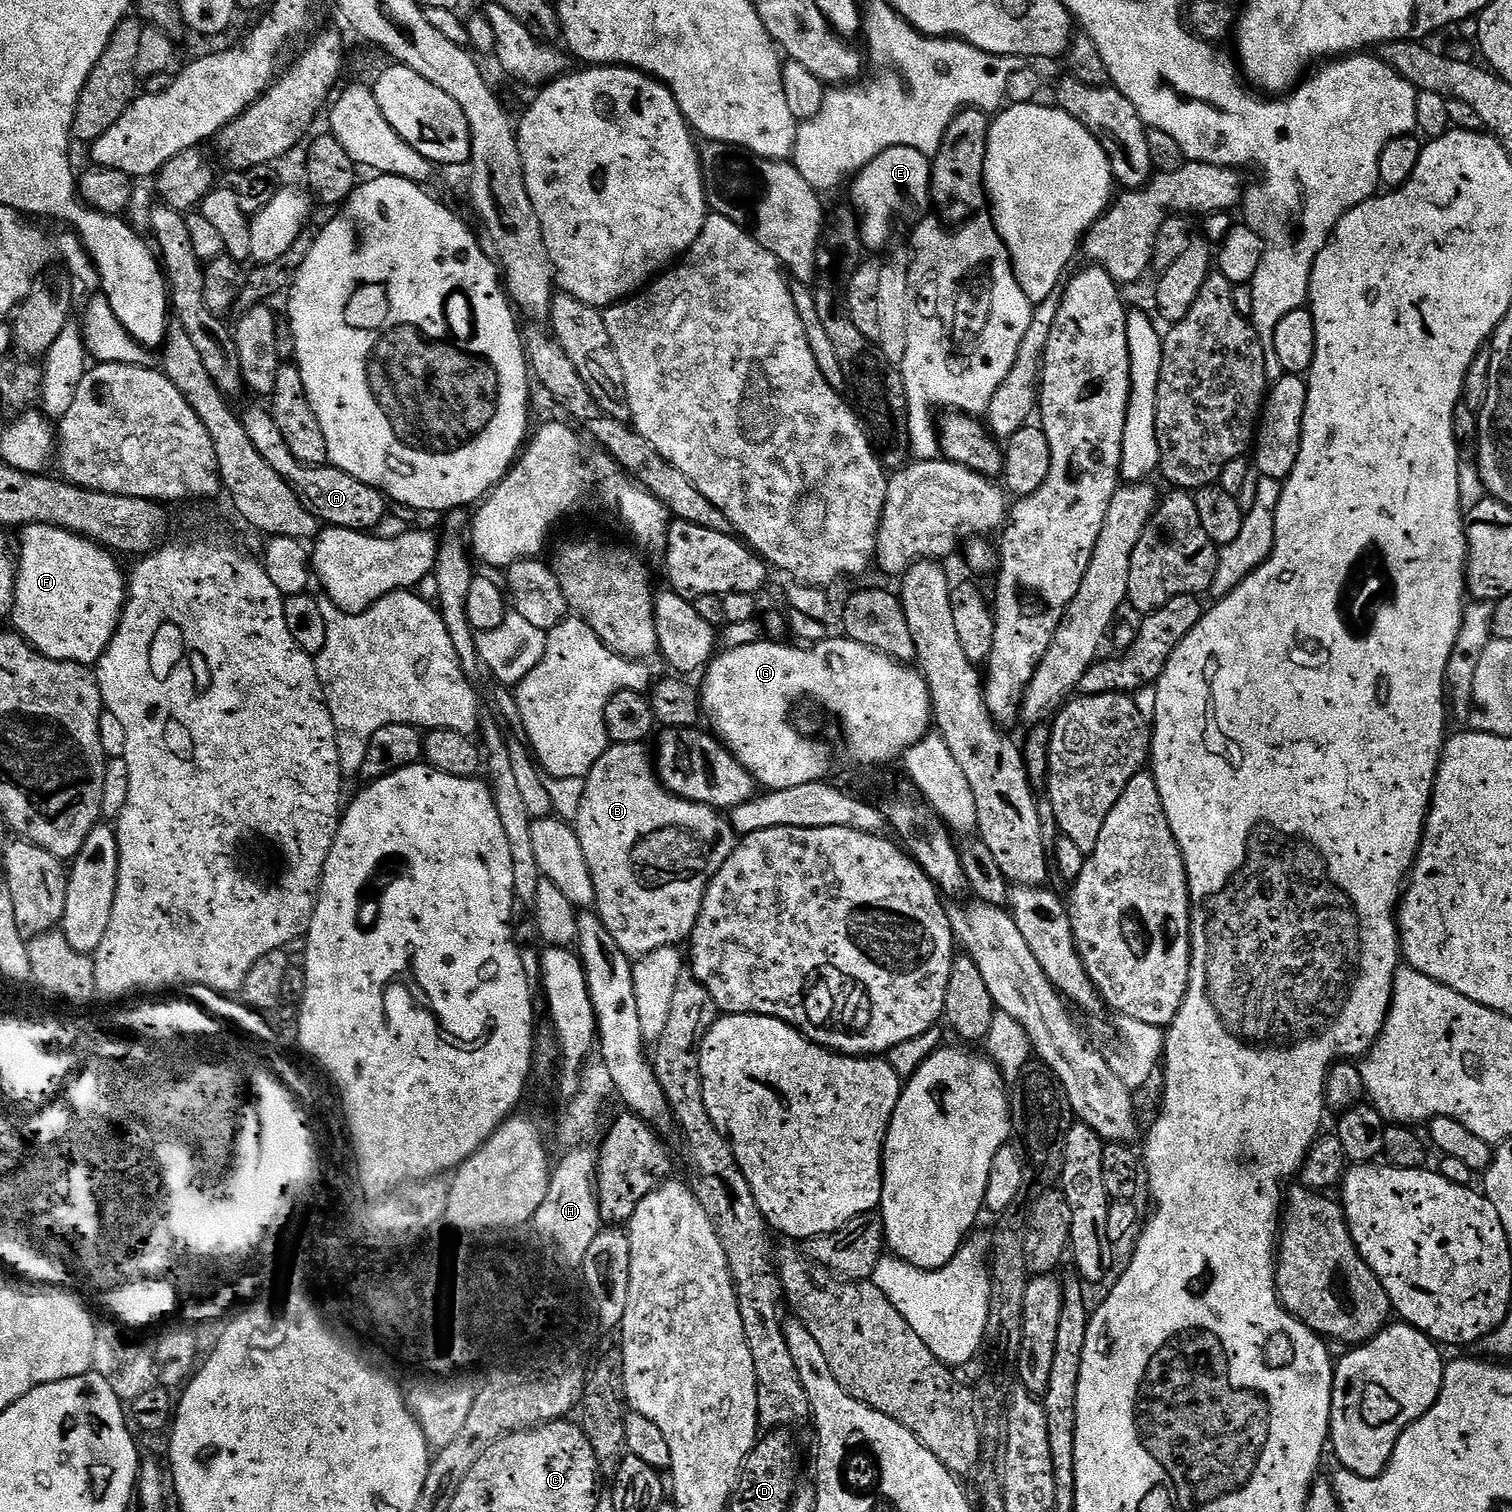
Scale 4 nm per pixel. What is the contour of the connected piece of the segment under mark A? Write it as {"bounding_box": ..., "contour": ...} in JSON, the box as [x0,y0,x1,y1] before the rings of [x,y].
{"bounding_box":[242,407,389,533],"contour":[[[267,407],[248,408],[242,412],[242,419],[246,434],[250,434],[250,442],[254,442],[254,450],[258,450],[258,454],[270,462],[277,474],[282,474],[290,490],[298,494],[302,506],[306,506],[306,510],[310,510],[321,525],[371,533],[389,515],[388,497],[374,486],[366,486],[366,482],[358,482],[358,478],[331,466],[309,466],[298,462],[298,458],[290,454],[290,446],[286,446],[286,438],[282,438],[282,430],[278,430],[278,422],[274,422]]]}

